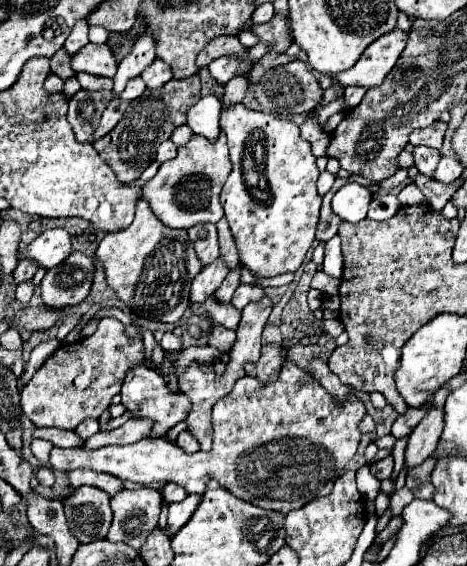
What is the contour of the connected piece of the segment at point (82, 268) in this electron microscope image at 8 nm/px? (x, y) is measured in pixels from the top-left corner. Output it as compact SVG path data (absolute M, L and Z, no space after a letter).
M72 252L60 266L42 278L42 300L50 308L74 306L86 300L94 280L94 258Z

